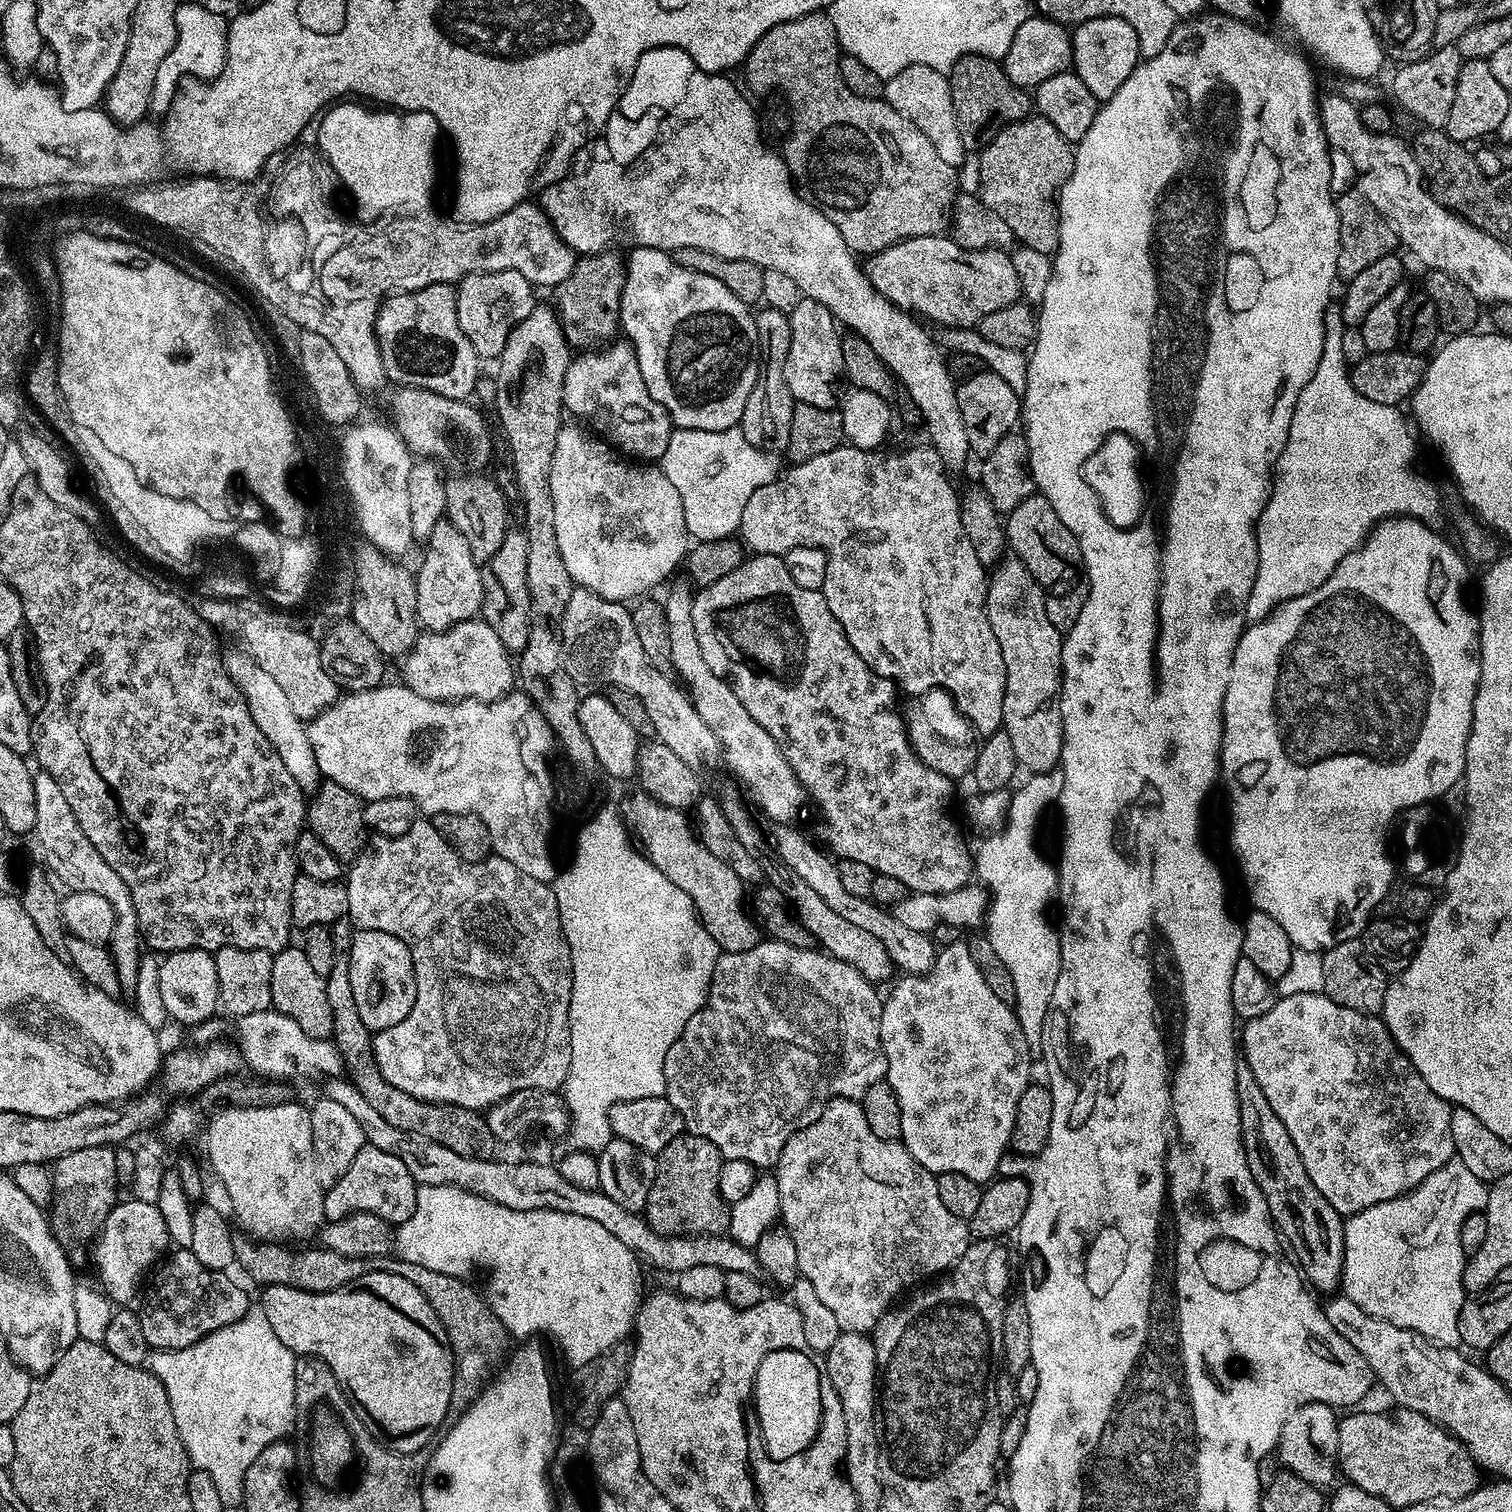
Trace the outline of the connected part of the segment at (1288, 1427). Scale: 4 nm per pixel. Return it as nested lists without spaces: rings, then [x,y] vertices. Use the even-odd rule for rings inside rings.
[[[1303,1404],[1298,1410],[1294,1410],[1294,1414],[1286,1418],[1282,1426],[1282,1434],[1274,1449],[1274,1456],[1280,1459],[1279,1467],[1293,1472],[1298,1478],[1313,1484],[1316,1488],[1331,1489],[1338,1480],[1336,1451],[1339,1429],[1337,1409],[1328,1404]]]

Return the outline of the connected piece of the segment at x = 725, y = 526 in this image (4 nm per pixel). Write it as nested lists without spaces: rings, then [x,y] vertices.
[[[738,426],[726,430],[676,428],[666,446],[666,454],[660,457],[658,464],[663,468],[666,478],[670,478],[674,490],[678,490],[678,498],[682,498],[682,514],[686,514],[689,537],[696,542],[719,542],[727,536],[735,537],[739,533],[742,510],[746,510],[750,494],[754,494],[758,486],[766,486],[776,480],[782,471],[780,459],[775,452],[761,452],[760,449],[750,446],[750,442],[746,442],[746,434],[742,434]]]

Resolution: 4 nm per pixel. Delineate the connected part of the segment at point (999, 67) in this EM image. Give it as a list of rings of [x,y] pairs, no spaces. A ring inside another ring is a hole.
[[[963,56],[947,73],[950,98],[954,98],[954,114],[962,146],[966,150],[976,150],[986,138],[1019,120],[1026,120],[1034,112],[1034,100],[1025,89],[1014,86],[1006,78],[1006,70],[999,60],[985,56]]]

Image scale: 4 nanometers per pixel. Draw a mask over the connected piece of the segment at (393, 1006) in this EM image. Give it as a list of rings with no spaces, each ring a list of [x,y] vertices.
[[[361,928],[353,931],[350,990],[354,990],[354,1002],[358,1002],[358,1015],[370,1031],[375,1034],[390,1026],[398,1026],[398,1022],[410,1014],[410,1006],[414,1006],[416,997],[414,966],[408,947],[394,938],[394,934],[386,934],[382,930]]]

